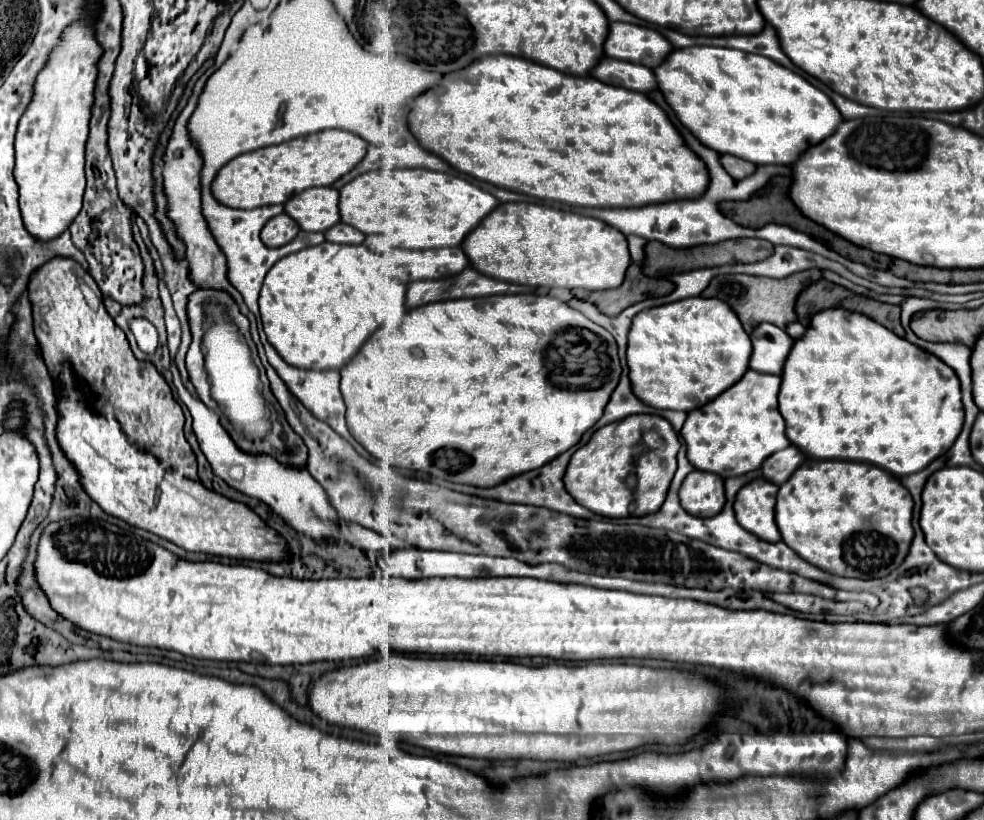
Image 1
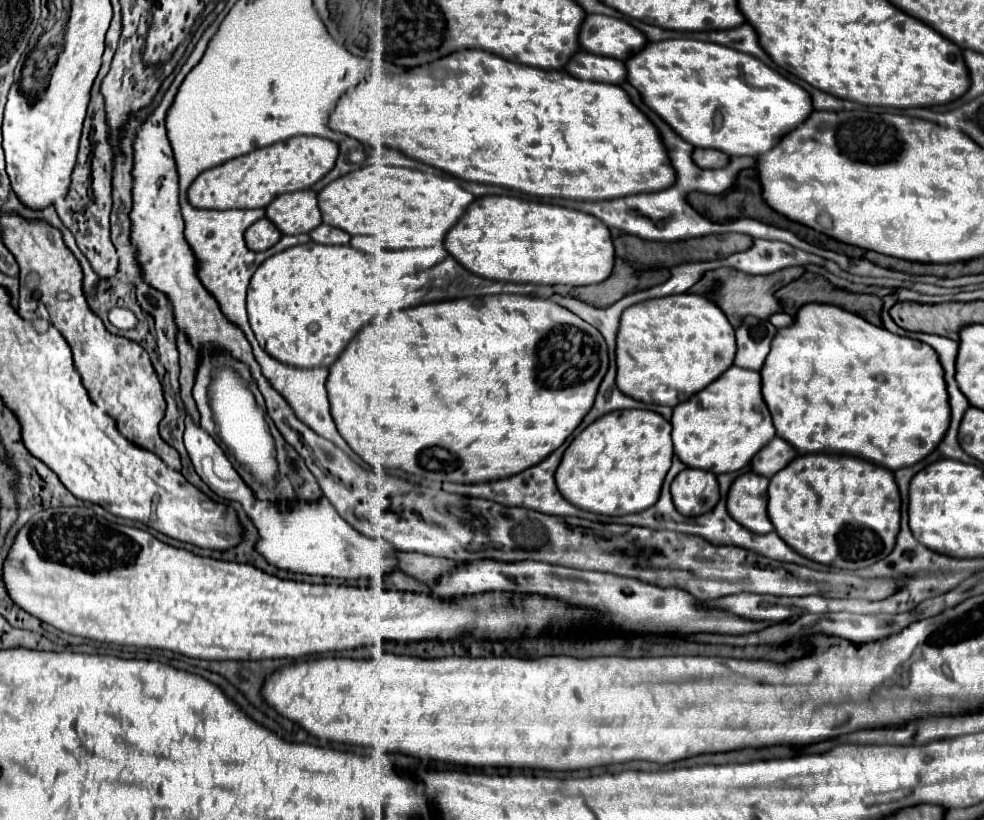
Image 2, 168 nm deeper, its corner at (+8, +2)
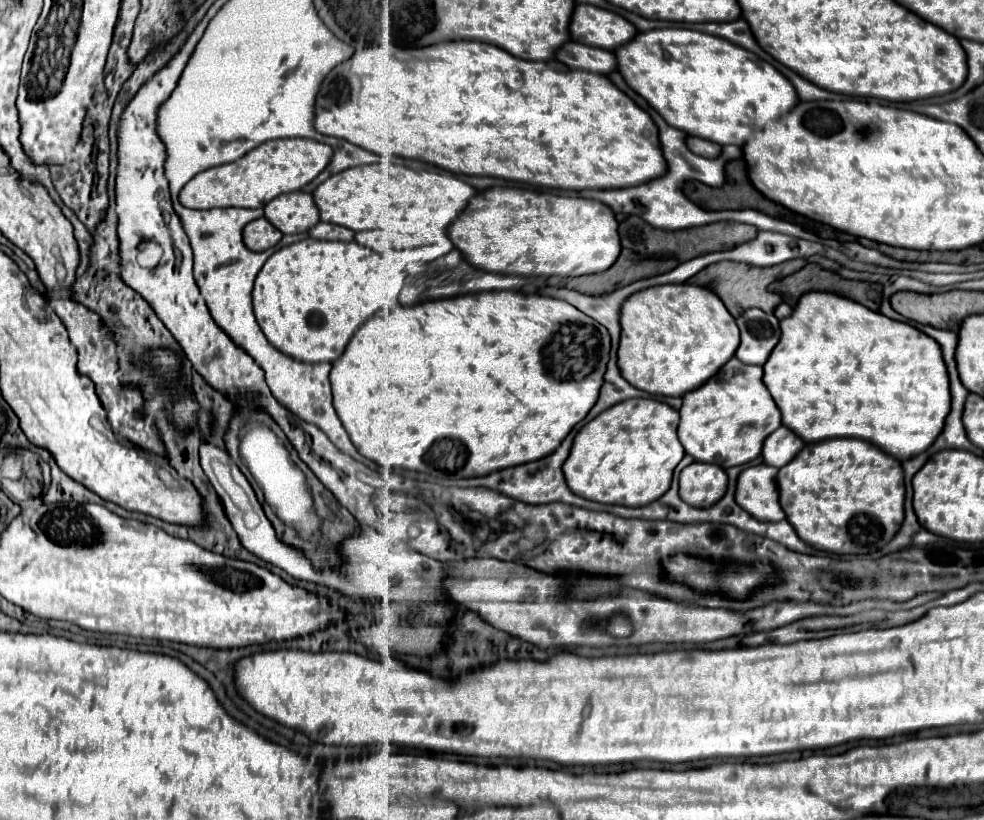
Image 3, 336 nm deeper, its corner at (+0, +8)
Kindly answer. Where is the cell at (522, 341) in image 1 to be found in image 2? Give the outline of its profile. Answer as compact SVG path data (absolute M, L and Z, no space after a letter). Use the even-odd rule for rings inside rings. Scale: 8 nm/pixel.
M496 294L484 298L462 298L462 300L420 304L414 308L392 312L390 318L381 324L364 326L352 338L352 342L346 346L340 358L330 366L326 390L330 398L330 412L338 426L340 436L372 468L402 468L408 474L416 474L428 480L478 484L478 482L490 482L490 480L500 480L518 474L542 462L548 454L552 454L558 446L562 446L592 408L596 390L606 370L608 370L608 352L606 352L604 336L594 326L584 322L580 316L572 314L568 308L562 308L552 300L544 300L536 296L518 296L518 294Z

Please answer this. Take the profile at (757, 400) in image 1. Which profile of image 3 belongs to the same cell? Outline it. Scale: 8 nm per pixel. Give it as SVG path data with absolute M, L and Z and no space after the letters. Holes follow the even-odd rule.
M730 358L716 376L682 396L678 438L686 454L696 462L732 468L752 462L762 452L766 436L780 424L780 412L762 382L762 366L750 366L738 358Z

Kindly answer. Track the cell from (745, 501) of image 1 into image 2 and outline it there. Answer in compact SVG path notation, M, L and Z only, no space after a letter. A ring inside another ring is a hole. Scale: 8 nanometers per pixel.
M746 472L734 480L728 492L728 514L754 534L768 534L774 530L766 514L768 478Z

